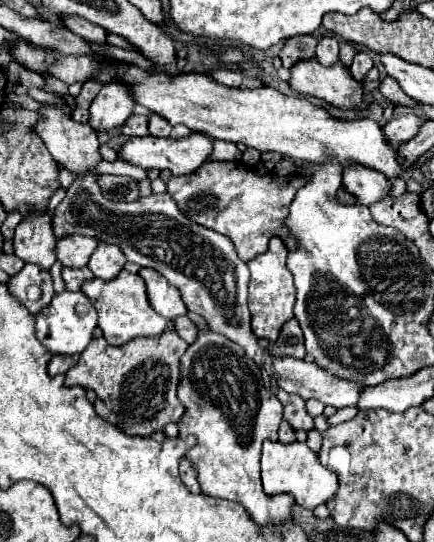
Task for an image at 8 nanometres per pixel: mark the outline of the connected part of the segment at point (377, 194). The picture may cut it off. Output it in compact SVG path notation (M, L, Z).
M349 166L343 170L343 188L357 198L361 206L373 206L383 198L391 196L391 184L383 174L365 168L365 166Z

